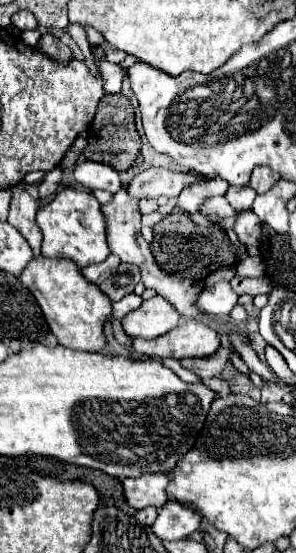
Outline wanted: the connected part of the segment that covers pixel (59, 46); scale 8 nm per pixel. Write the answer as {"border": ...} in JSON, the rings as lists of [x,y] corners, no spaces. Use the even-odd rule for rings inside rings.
{"border":[[[45,34],[41,40],[39,40],[39,46],[37,46],[41,52],[45,52],[49,58],[55,58],[55,60],[71,60],[73,58],[73,52],[69,50],[69,46],[65,46],[59,38],[55,38],[53,34]]]}

